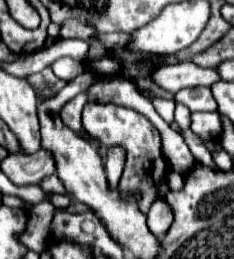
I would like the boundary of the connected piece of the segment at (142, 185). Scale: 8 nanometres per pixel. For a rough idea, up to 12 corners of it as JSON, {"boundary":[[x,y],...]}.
{"boundary":[[114,103],[83,107],[83,129],[123,147],[117,191],[147,213],[169,193],[161,133]]}

